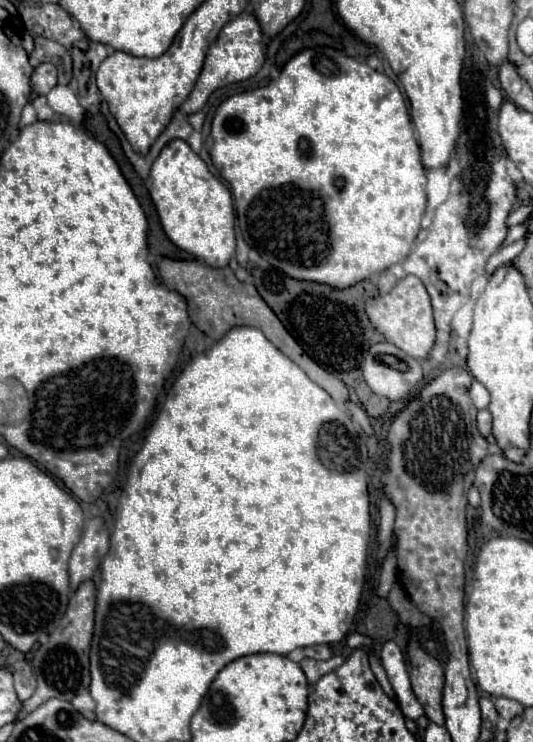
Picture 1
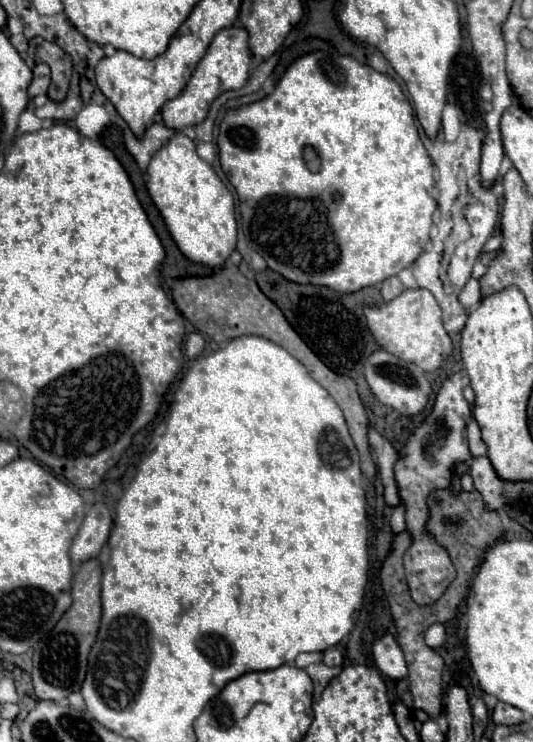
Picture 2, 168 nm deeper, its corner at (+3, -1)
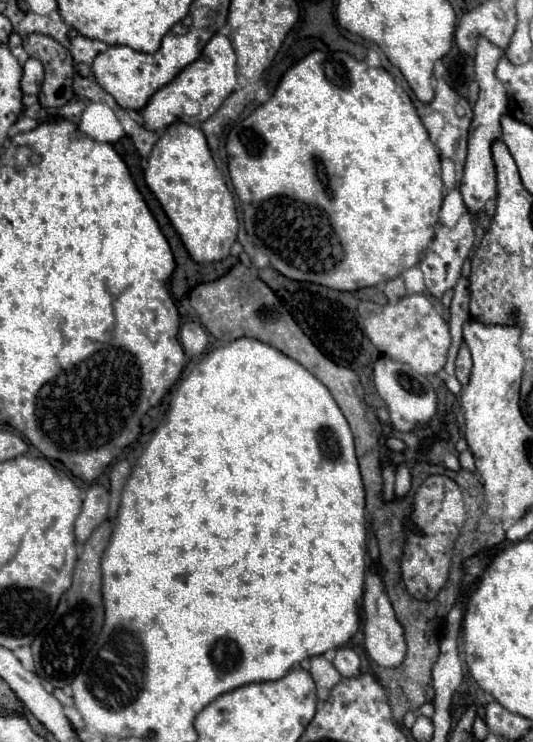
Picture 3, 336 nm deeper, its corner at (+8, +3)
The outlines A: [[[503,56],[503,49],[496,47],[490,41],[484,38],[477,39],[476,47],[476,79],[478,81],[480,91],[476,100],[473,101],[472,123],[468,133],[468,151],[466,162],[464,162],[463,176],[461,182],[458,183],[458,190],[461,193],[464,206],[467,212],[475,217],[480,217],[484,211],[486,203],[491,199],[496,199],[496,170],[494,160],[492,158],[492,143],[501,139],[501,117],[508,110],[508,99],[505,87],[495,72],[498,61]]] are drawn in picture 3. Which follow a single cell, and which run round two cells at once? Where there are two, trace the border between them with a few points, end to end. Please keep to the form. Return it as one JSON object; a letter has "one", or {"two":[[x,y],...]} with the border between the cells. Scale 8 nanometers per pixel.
{"A":"one"}

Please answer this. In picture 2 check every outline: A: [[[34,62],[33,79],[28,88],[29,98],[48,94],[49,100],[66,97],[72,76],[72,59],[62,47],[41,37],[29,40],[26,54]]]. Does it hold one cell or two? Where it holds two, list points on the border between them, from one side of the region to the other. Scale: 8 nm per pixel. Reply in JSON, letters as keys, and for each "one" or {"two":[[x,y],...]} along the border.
{"A":{"two":[[34,63],[36,61],[44,62],[50,69],[48,93]]}}

